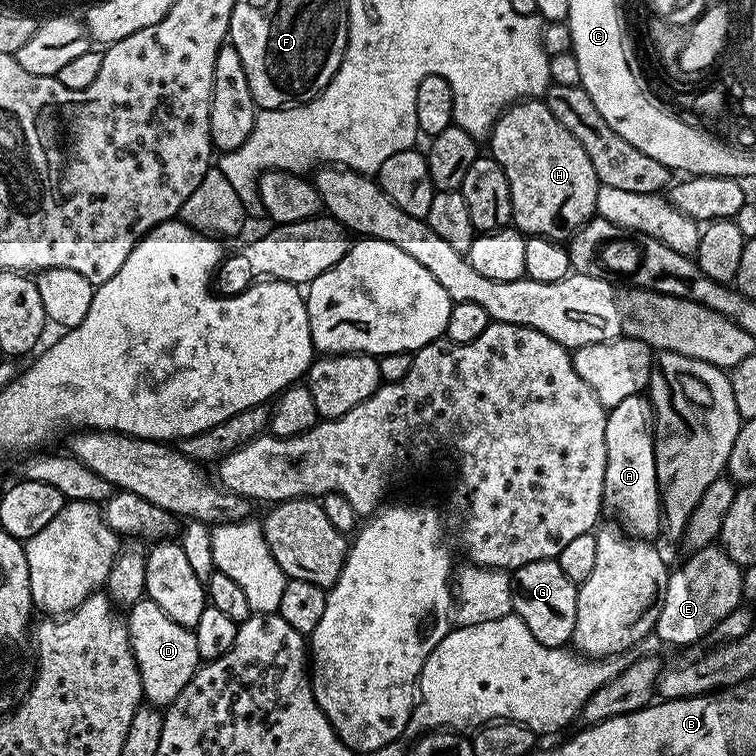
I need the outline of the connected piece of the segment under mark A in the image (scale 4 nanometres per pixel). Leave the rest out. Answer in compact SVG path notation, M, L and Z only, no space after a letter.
M643 395L631 396L608 412L606 422L606 474L604 475L604 504L620 517L619 523L634 538L652 538L662 528L659 480L655 468L653 440L654 411Z

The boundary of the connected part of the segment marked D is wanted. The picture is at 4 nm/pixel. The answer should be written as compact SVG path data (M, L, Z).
M137 600L129 608L132 609L126 612L128 645L132 648L140 671L143 699L152 706L170 705L174 698L178 698L178 694L182 694L182 690L202 663L197 652L195 631L178 626L178 622L166 618L162 606L158 606L158 602L153 600Z

